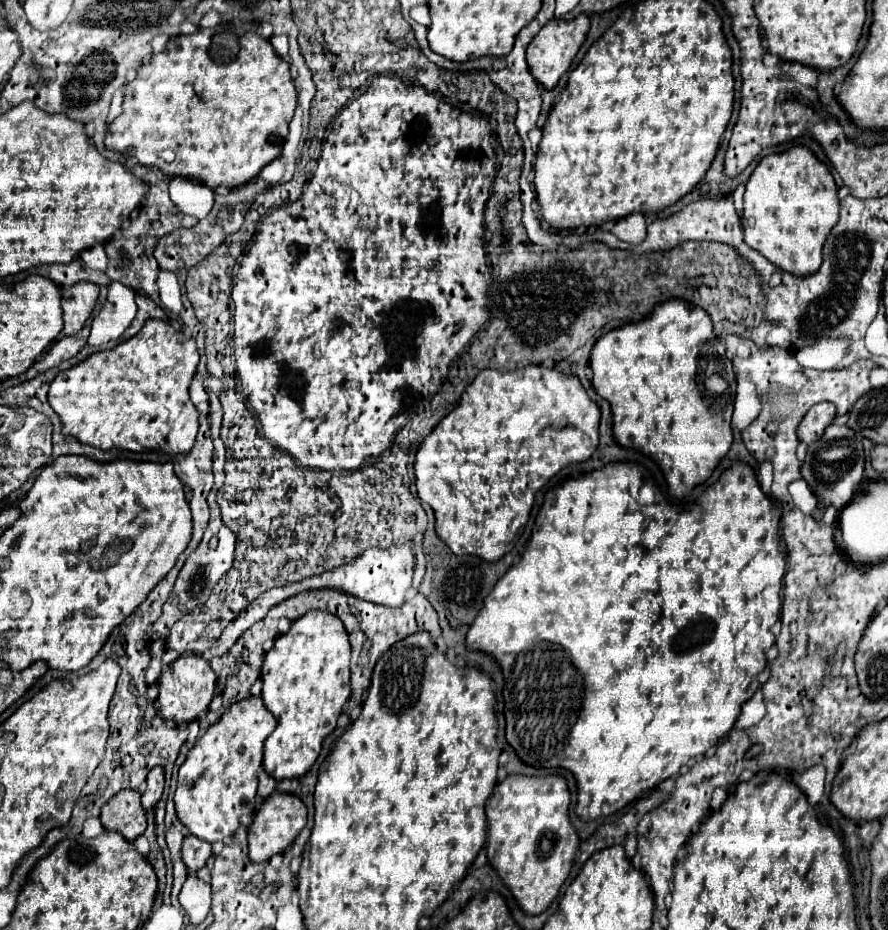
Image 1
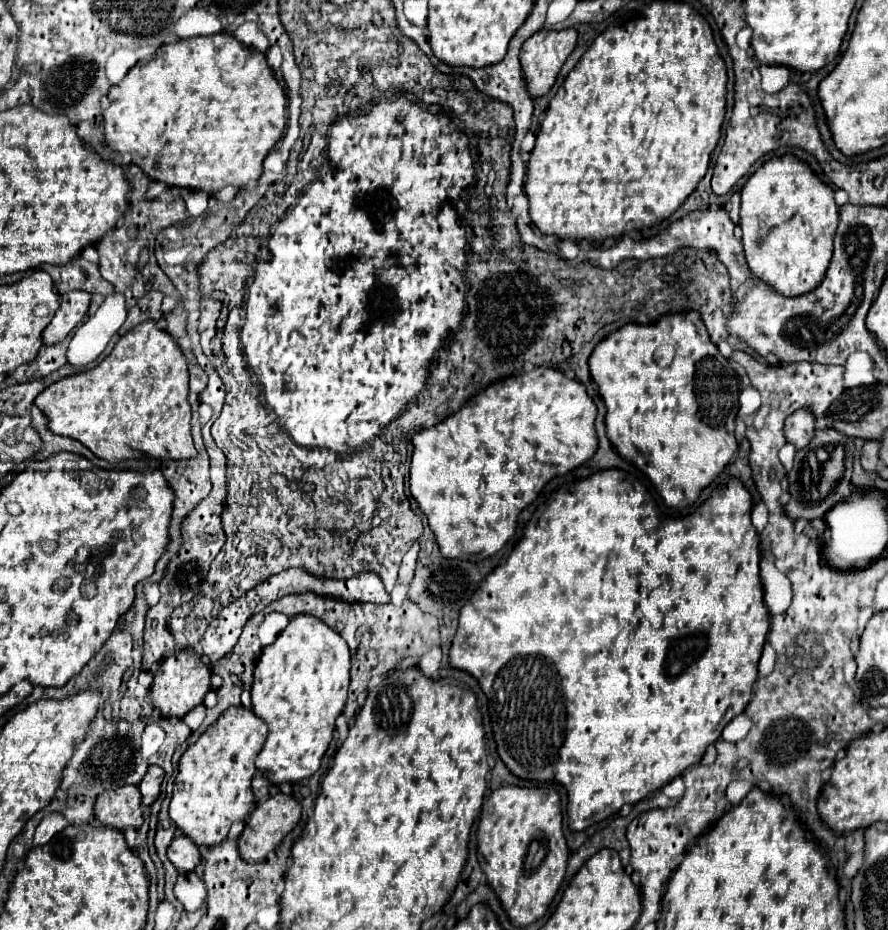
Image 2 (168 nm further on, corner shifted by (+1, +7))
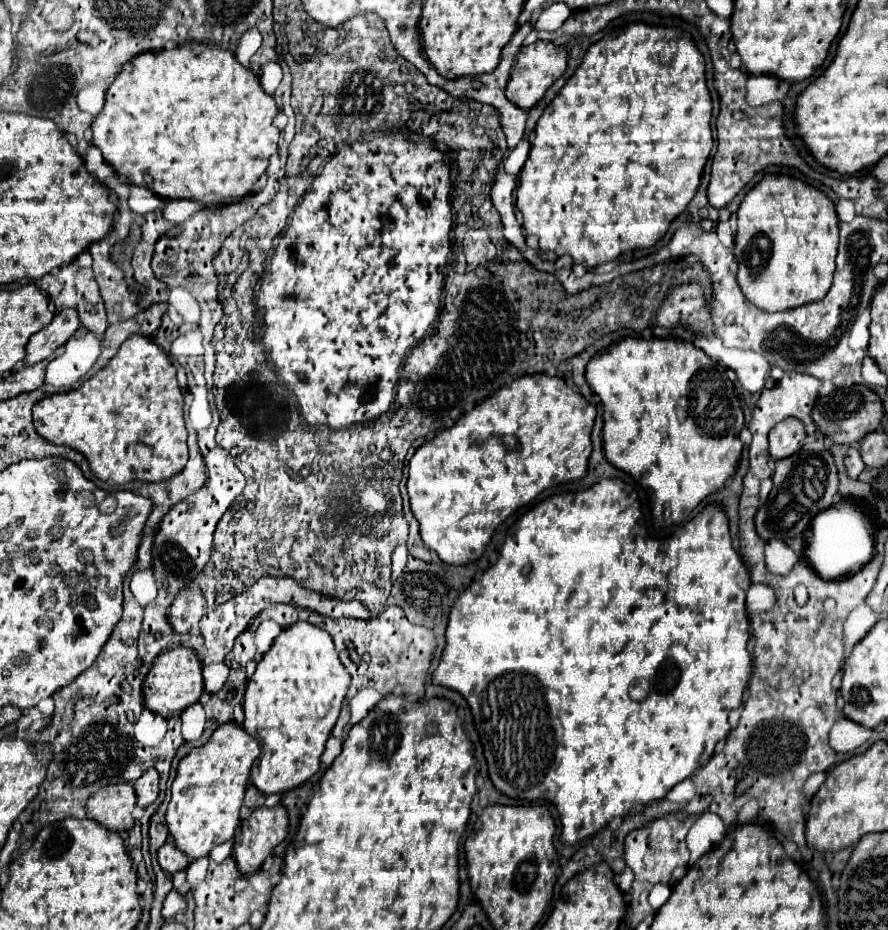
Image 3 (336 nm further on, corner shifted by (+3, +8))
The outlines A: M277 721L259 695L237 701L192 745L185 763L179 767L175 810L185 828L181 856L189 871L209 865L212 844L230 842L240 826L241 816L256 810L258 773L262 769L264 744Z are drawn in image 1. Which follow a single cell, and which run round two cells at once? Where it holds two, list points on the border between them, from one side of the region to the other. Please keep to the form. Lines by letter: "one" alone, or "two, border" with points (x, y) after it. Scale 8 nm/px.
A: two, border (186, 833), (194, 834), (212, 843)

